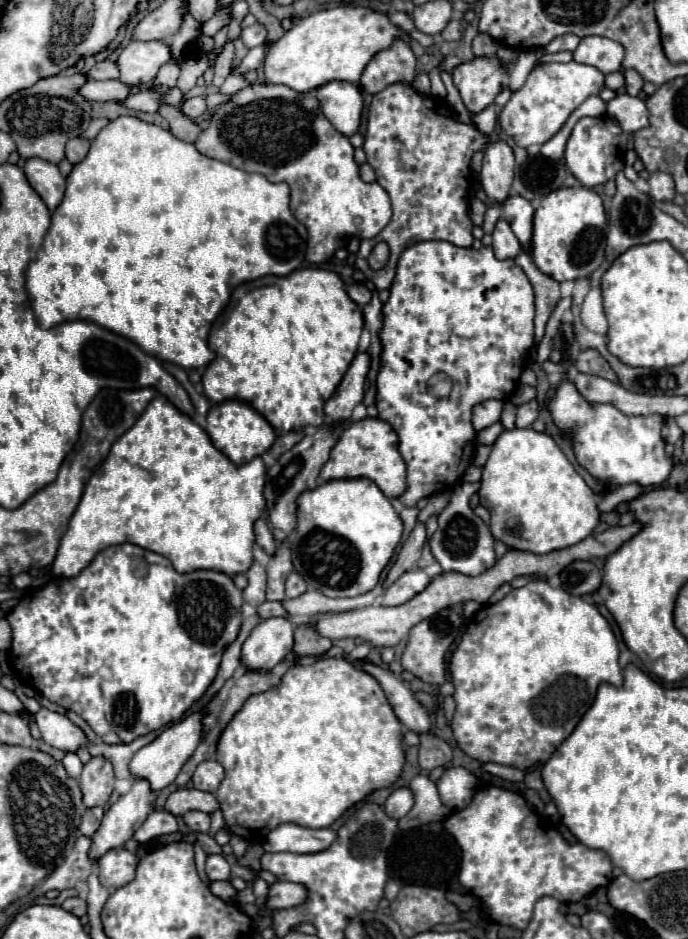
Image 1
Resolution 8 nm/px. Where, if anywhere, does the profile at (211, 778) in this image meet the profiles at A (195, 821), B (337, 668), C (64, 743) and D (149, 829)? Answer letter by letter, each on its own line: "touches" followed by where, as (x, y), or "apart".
A: apart
B: touches (224, 773)
C: apart
D: apart

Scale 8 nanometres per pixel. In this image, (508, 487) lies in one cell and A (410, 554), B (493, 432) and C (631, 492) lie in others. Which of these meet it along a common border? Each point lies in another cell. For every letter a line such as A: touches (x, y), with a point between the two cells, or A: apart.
A: apart
B: touches (497, 438)
C: touches (597, 505)

